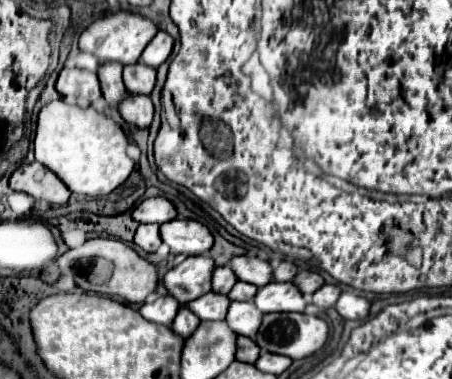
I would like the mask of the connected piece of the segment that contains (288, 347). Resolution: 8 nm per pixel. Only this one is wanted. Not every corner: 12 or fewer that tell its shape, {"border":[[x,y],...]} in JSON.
{"border":[[267,313],[255,343],[305,359],[329,337],[325,319]]}

